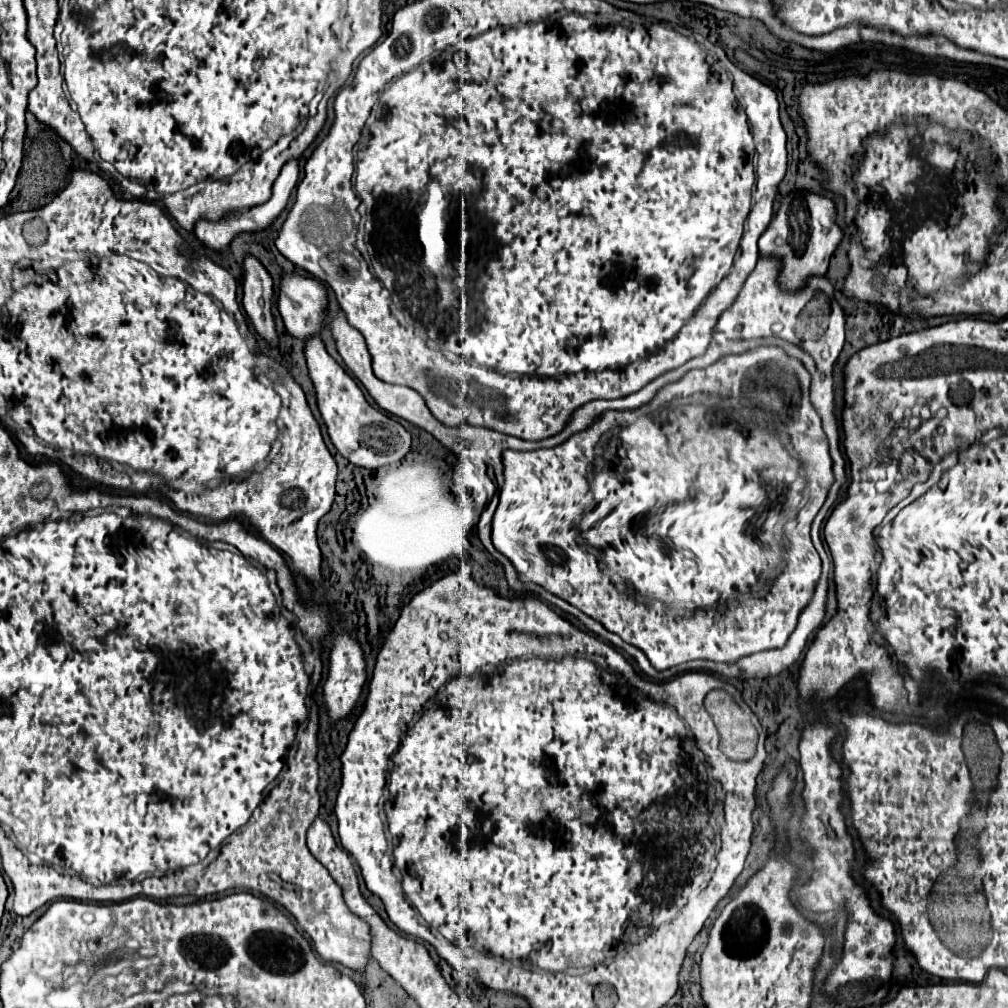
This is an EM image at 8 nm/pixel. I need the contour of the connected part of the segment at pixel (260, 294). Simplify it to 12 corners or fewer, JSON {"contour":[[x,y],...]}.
{"contour":[[251,254],[243,260],[243,308],[271,344],[273,280]]}

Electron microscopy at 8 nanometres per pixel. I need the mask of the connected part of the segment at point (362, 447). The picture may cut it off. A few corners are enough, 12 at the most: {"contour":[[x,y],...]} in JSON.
{"contour":[[305,340],[317,408],[355,466],[401,460],[411,434],[357,382]]}

